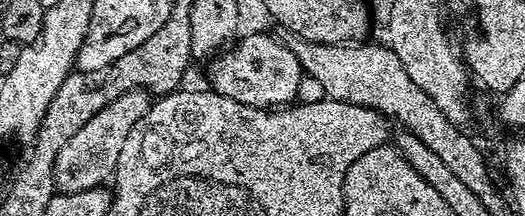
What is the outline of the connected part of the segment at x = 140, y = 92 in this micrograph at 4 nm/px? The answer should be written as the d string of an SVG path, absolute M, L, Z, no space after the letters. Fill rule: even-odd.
M147 88L131 89L114 103L102 107L98 115L86 123L86 127L78 130L78 135L73 135L70 143L58 151L58 159L54 163L54 183L61 193L77 193L78 191L90 191L101 188L104 180L111 178L118 167L118 155L122 155L122 146L126 144L126 135L130 135L130 127L146 115L146 111L152 105L153 98Z

